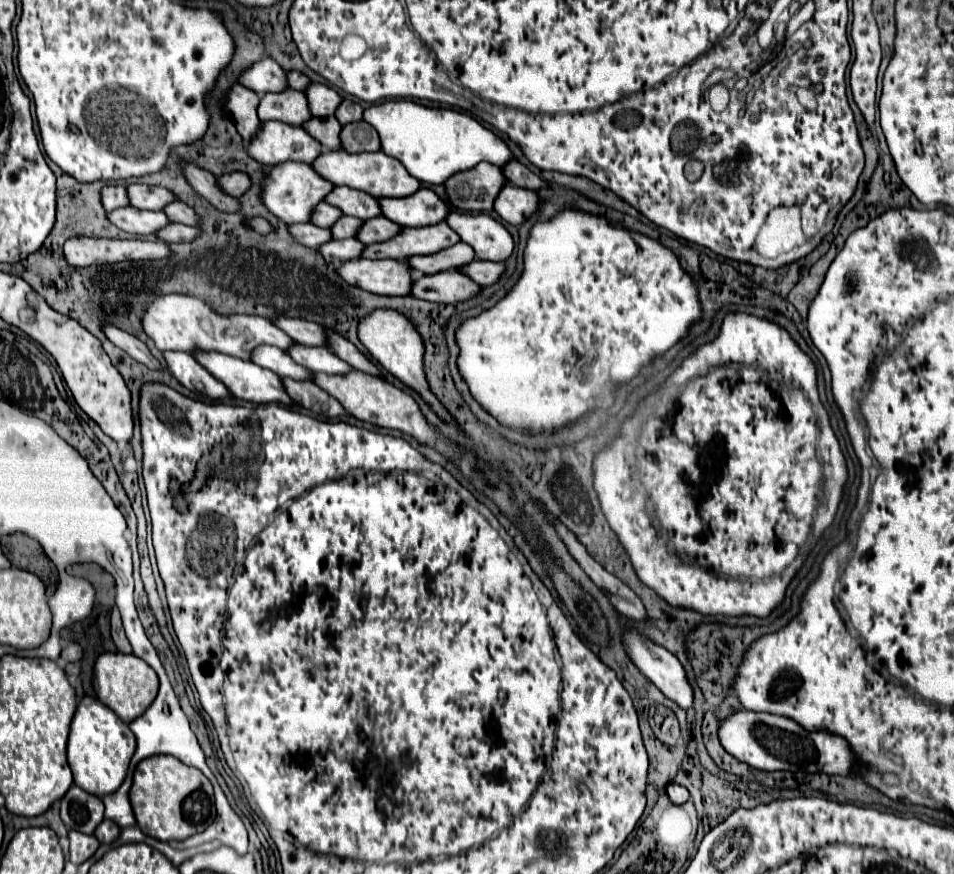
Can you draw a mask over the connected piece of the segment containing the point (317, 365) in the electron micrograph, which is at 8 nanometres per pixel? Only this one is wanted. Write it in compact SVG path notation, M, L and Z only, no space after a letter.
M295 345L291 349L291 359L297 361L299 365L311 369L313 373L327 373L327 375L347 375L353 371L351 365L341 361L333 351L327 347L303 347Z

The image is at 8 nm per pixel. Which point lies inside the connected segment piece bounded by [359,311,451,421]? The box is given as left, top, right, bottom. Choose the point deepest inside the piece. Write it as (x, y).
(389, 337)

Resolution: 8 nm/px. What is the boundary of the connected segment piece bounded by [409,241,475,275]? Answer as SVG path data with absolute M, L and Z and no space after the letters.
M459 241L457 245L447 247L447 249L439 251L439 253L411 257L411 259L409 259L409 265L411 265L415 271L421 271L421 273L425 273L425 275L433 275L433 273L439 273L439 271L463 267L463 265L471 263L473 259L475 259L475 251L473 251L467 243Z

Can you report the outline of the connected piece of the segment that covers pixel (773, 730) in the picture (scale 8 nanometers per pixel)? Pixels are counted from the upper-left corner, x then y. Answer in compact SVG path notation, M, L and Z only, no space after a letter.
M739 711L719 727L721 745L747 765L763 771L809 771L809 773L827 773L827 775L853 775L855 771L855 753L851 751L845 737L825 733L825 731L807 731L789 717L765 715L755 711Z

